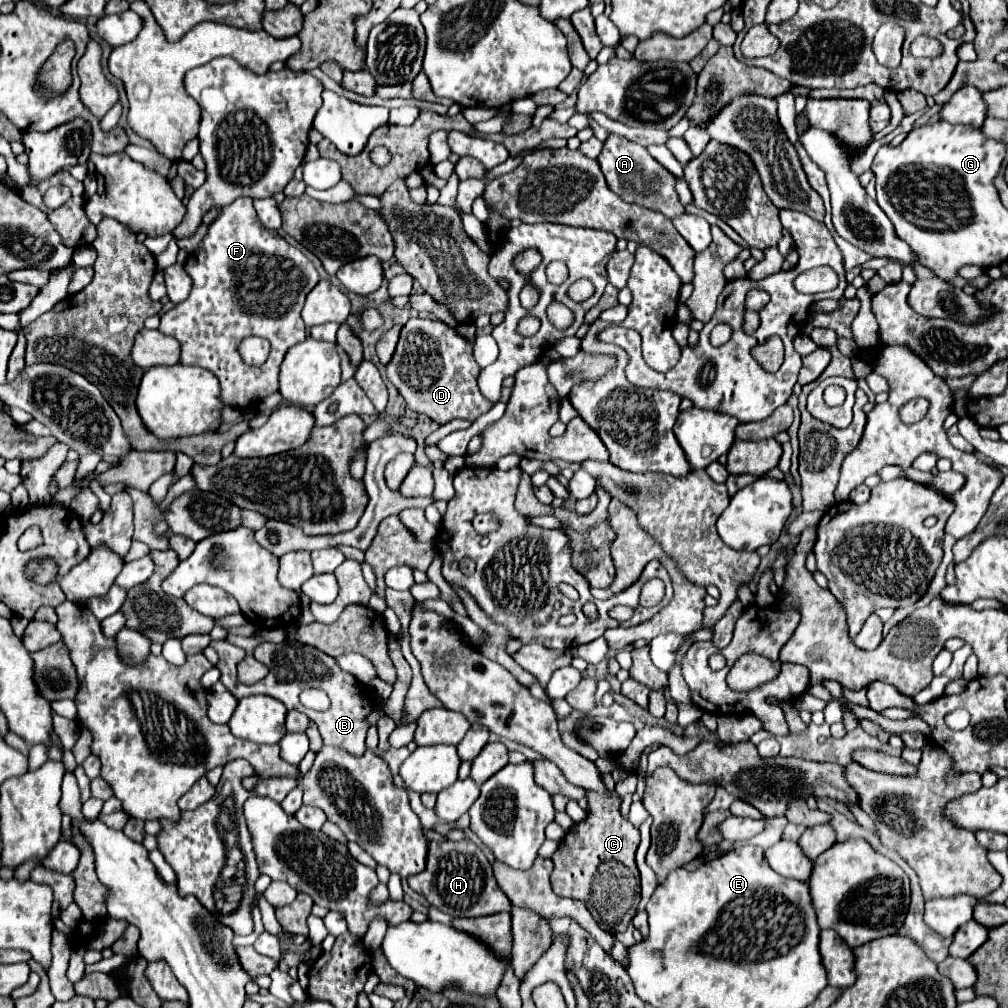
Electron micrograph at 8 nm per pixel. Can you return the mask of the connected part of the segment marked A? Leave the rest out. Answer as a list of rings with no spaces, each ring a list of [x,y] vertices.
[[[609,135],[601,155],[597,157],[601,171],[607,179],[607,185],[613,193],[617,193],[621,199],[627,199],[629,203],[639,203],[649,209],[657,209],[665,213],[667,217],[678,217],[685,212],[685,207],[679,201],[675,193],[676,177],[673,177],[669,171],[665,171],[645,147],[631,143],[629,139],[623,139],[619,135]]]

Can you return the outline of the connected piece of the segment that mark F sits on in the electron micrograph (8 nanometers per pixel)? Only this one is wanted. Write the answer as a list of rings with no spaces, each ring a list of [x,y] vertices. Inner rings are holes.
[[[239,197],[231,205],[219,209],[219,215],[209,225],[209,231],[203,237],[199,249],[189,255],[185,269],[193,279],[193,289],[183,303],[161,315],[159,331],[175,337],[181,343],[183,365],[203,367],[219,379],[225,405],[235,409],[257,407],[265,397],[279,389],[279,365],[287,349],[307,337],[307,327],[301,319],[301,309],[307,293],[319,281],[315,265],[297,247],[289,245],[277,231],[271,231],[261,225],[253,209],[251,197]],[[249,335],[263,337],[271,343],[269,359],[261,367],[245,365],[237,353],[237,345]]]

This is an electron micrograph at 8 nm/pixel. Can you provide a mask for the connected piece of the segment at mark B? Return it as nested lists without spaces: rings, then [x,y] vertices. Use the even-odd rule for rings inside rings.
[[[211,641],[209,645],[219,655],[217,669],[221,671],[223,685],[237,699],[249,697],[249,695],[269,695],[269,697],[275,697],[275,699],[283,701],[287,709],[297,709],[297,711],[305,713],[311,721],[315,721],[315,725],[319,727],[319,733],[321,733],[325,745],[339,747],[339,749],[343,749],[343,751],[347,751],[349,755],[355,755],[355,757],[363,755],[363,751],[365,751],[365,733],[369,729],[367,715],[373,711],[375,703],[373,703],[371,693],[363,685],[359,685],[359,681],[351,673],[339,669],[337,661],[331,655],[327,655],[327,653],[323,653],[323,651],[319,651],[319,649],[311,647],[311,645],[303,645],[299,641],[297,643],[295,641],[263,643],[263,645],[259,645],[255,649],[253,655],[255,655],[257,661],[261,661],[261,663],[265,663],[269,667],[269,675],[263,681],[255,683],[255,685],[243,685],[237,679],[237,669],[235,667],[237,667],[239,661],[245,659],[245,651],[241,647],[235,647],[235,645],[227,643],[227,641]],[[311,687],[323,689],[329,695],[329,699],[331,699],[331,709],[329,711],[325,711],[325,713],[311,711],[311,709],[305,709],[299,703],[299,693],[303,689],[311,689]]]

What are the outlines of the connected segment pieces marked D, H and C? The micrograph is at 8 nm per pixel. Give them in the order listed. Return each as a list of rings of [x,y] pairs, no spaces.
[[[411,317],[403,329],[391,363],[387,365],[389,381],[399,389],[407,407],[427,415],[431,421],[445,425],[453,419],[475,421],[491,409],[491,403],[477,387],[479,365],[473,359],[473,343],[439,319]]]
[[[469,839],[463,841],[429,841],[427,867],[419,875],[407,877],[407,883],[413,891],[421,893],[429,905],[451,917],[483,917],[495,915],[501,911],[511,911],[511,901],[495,881],[491,863],[483,851]]]
[[[601,773],[603,781],[607,787],[611,787],[611,795],[595,795],[595,791],[587,791],[587,817],[579,823],[575,823],[563,841],[559,843],[559,849],[553,853],[553,875],[551,875],[551,885],[553,891],[561,897],[573,897],[583,901],[583,893],[593,893],[587,901],[587,909],[591,911],[593,919],[599,923],[599,927],[611,935],[623,933],[631,919],[637,913],[639,905],[639,891],[641,891],[641,881],[639,881],[639,871],[635,865],[635,851],[639,847],[639,829],[633,827],[619,811],[621,797],[615,793],[615,781],[611,773]]]

